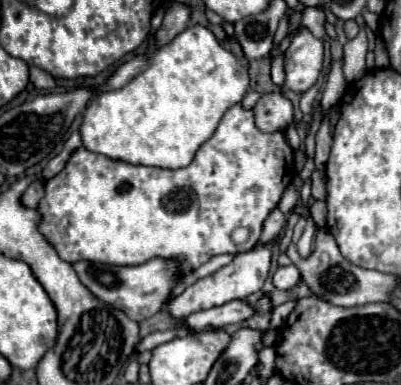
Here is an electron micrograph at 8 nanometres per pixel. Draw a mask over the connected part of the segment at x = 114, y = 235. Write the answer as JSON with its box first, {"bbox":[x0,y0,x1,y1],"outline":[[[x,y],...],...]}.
{"bbox":[38,105,294,271],"outline":[[[234,105],[224,113],[214,135],[198,149],[194,161],[182,169],[132,165],[78,147],[70,155],[66,167],[46,181],[46,195],[38,205],[38,213],[42,215],[40,231],[68,263],[92,261],[108,265],[140,265],[146,263],[148,257],[176,257],[192,271],[210,257],[238,253],[238,245],[230,239],[236,227],[250,229],[250,239],[240,245],[240,251],[252,249],[262,233],[264,219],[278,205],[292,177],[294,155],[284,133],[258,131],[254,127],[252,111]]]}

